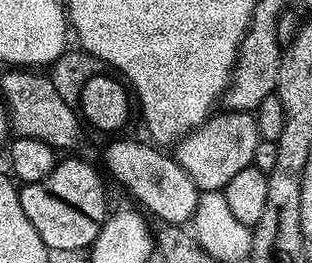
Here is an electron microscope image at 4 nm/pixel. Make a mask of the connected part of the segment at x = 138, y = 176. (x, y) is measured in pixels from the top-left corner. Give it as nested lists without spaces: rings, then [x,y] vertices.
[[[112,141],[104,153],[107,176],[117,181],[136,201],[141,201],[153,218],[161,217],[171,225],[191,222],[192,213],[201,195],[201,190],[190,179],[190,175],[177,163],[175,156],[159,153],[155,144],[144,141]]]

